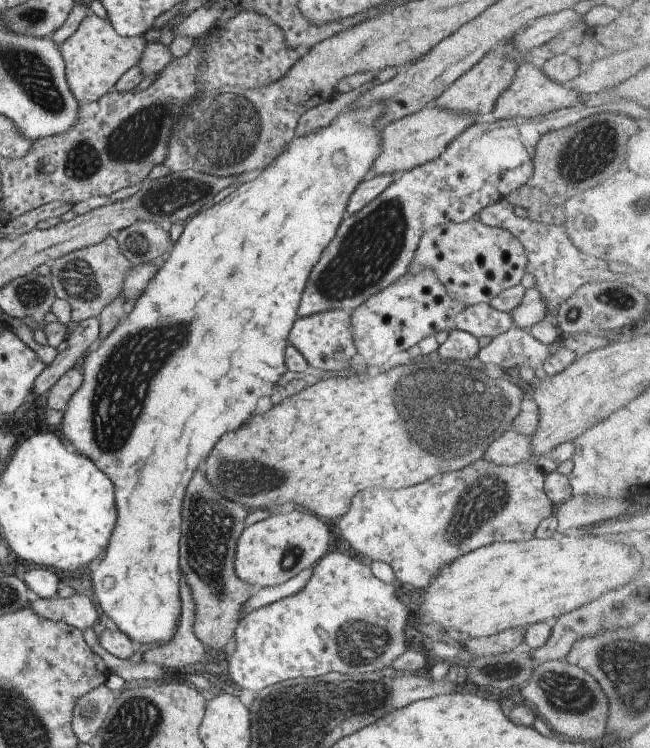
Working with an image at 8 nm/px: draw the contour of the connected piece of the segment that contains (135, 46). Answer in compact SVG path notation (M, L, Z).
M94 14L86 16L77 25L75 32L63 40L58 46L64 62L64 77L75 100L79 104L98 102L101 95L112 90L116 80L129 68L135 66L140 59L141 53L146 45L143 34L132 37L119 36L106 18L100 18Z

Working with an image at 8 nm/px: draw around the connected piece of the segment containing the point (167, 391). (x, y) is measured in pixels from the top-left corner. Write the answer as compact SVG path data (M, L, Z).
M372 105L367 109L351 109L348 108L348 111L342 116L338 116L335 120L314 134L309 134L308 136L294 138L278 153L274 160L266 166L265 169L261 171L259 176L239 184L239 186L233 190L229 195L225 196L221 201L217 203L212 203L210 207L199 211L196 215L193 215L189 222L183 224L183 231L181 232L178 239L174 242L171 252L167 259L163 261L161 267L155 272L155 274L150 278L150 281L146 284L146 287L140 292L140 295L137 296L136 301L132 302L132 306L129 311L126 311L126 315L112 328L112 331L108 332L108 335L105 335L100 341L94 344L93 347L89 348L83 357L81 358L80 363L80 373L82 374L82 382L79 387L76 388L76 391L73 391L71 397L67 399L66 407L62 410L62 417L57 428L59 429L60 436L63 434L63 438L75 448L75 452L82 454L84 457L87 457L90 461L93 460L93 464L97 464L97 468L101 468L105 472L105 476L109 476L109 480L113 485L115 492L115 508L116 510L116 521L109 537L106 549L104 550L103 558L98 560L98 563L94 565L90 574L90 582L92 585L92 590L94 592L94 602L96 603L103 620L112 620L116 626L117 630L121 631L123 634L126 634L133 643L141 644L163 644L166 643L171 635L176 629L176 624L178 623L178 616L180 611L179 605L179 575L180 568L178 563L178 552L179 552L179 541L180 541L180 526L181 524L181 500L183 500L183 492L185 492L185 486L189 484L195 468L199 466L199 462L211 452L213 444L225 434L225 432L233 432L233 430L240 429L245 423L248 424L250 418L252 417L253 410L257 407L257 402L260 396L269 396L276 389L276 386L279 384L280 376L283 372L286 371L286 366L284 363L284 348L288 344L288 332L292 327L293 321L296 319L297 307L300 301L301 293L305 288L306 280L308 279L308 274L310 273L313 265L319 260L320 254L323 252L323 249L329 244L329 241L335 236L337 227L345 216L344 208L349 198L351 192L355 190L355 187L363 180L368 174L368 170L372 167L372 160L376 159L376 154L380 153L380 130L385 125L377 125L376 120L382 117L382 110L384 105Z

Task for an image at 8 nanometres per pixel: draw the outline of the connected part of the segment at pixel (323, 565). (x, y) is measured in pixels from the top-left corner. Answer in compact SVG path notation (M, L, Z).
M327 552L313 566L310 578L305 582L304 586L295 594L280 598L268 605L252 610L244 616L234 630L233 637L236 640L236 647L232 654L227 658L227 672L230 679L240 686L241 689L251 690L255 694L263 688L273 686L288 680L304 678L314 679L323 677L332 673L340 675L364 675L369 673L378 673L383 667L389 666L391 660L406 651L404 644L403 626L407 622L408 612L411 611L411 604L407 599L407 592L397 583L384 583L377 579L369 566L360 563L352 555L348 553L332 553Z

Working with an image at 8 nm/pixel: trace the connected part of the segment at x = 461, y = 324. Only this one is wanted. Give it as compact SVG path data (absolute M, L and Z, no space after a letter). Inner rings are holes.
M487 303L465 307L454 320L454 328L479 336L497 337L511 328L512 320L507 313L497 311Z

